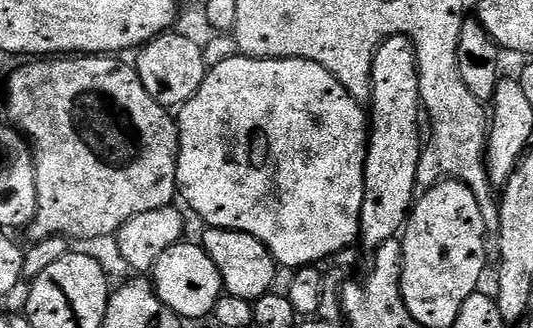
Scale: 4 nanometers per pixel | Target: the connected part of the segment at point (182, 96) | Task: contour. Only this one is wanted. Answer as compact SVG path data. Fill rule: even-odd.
M175 33L158 34L154 40L146 42L133 58L135 71L139 73L141 84L145 84L145 92L149 92L157 104L168 108L185 105L201 88L209 69L209 61L202 48L189 35Z

